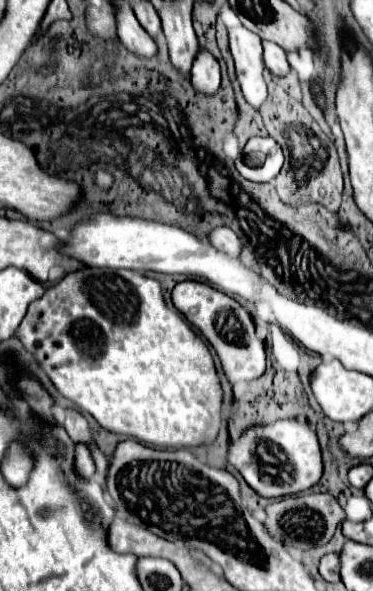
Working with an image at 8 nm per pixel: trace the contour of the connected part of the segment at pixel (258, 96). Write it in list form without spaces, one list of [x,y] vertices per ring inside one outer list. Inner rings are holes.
[[[237,25],[229,29],[229,47],[235,59],[235,73],[245,101],[253,109],[261,109],[267,99],[261,39],[243,25]]]

